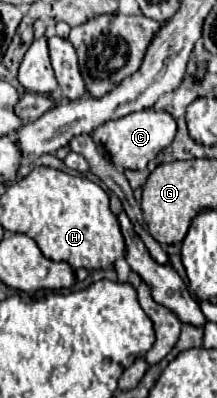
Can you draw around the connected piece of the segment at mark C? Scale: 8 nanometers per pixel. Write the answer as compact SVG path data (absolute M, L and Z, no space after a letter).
M142 110L128 114L124 118L106 122L104 126L92 132L94 144L104 146L104 150L110 156L110 162L120 170L144 170L148 162L174 140L174 136L176 136L174 118L168 112L156 112L156 110Z

